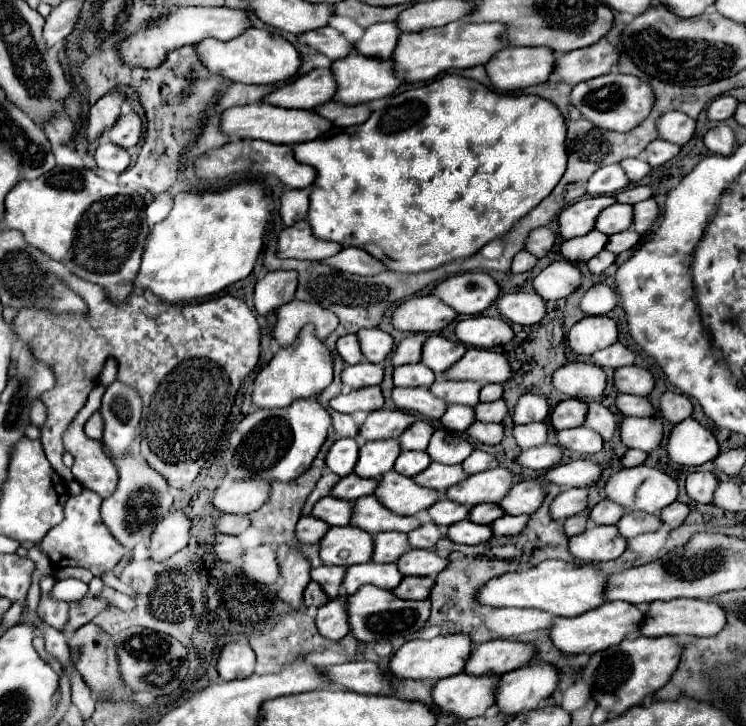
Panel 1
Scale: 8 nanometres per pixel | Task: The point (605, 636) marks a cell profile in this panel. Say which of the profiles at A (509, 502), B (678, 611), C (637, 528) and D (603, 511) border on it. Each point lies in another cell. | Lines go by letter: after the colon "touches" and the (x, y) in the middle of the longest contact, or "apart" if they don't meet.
A: apart
B: touches (643, 619)
C: apart
D: apart

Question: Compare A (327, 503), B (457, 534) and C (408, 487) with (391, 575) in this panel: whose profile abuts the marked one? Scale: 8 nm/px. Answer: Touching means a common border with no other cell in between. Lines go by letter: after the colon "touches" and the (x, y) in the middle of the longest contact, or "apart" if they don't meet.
A: apart
B: apart
C: apart

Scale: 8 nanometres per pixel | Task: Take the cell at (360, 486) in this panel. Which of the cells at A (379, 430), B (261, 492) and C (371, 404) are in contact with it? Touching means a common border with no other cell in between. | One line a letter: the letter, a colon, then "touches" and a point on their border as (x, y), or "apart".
A: apart
B: apart
C: apart

